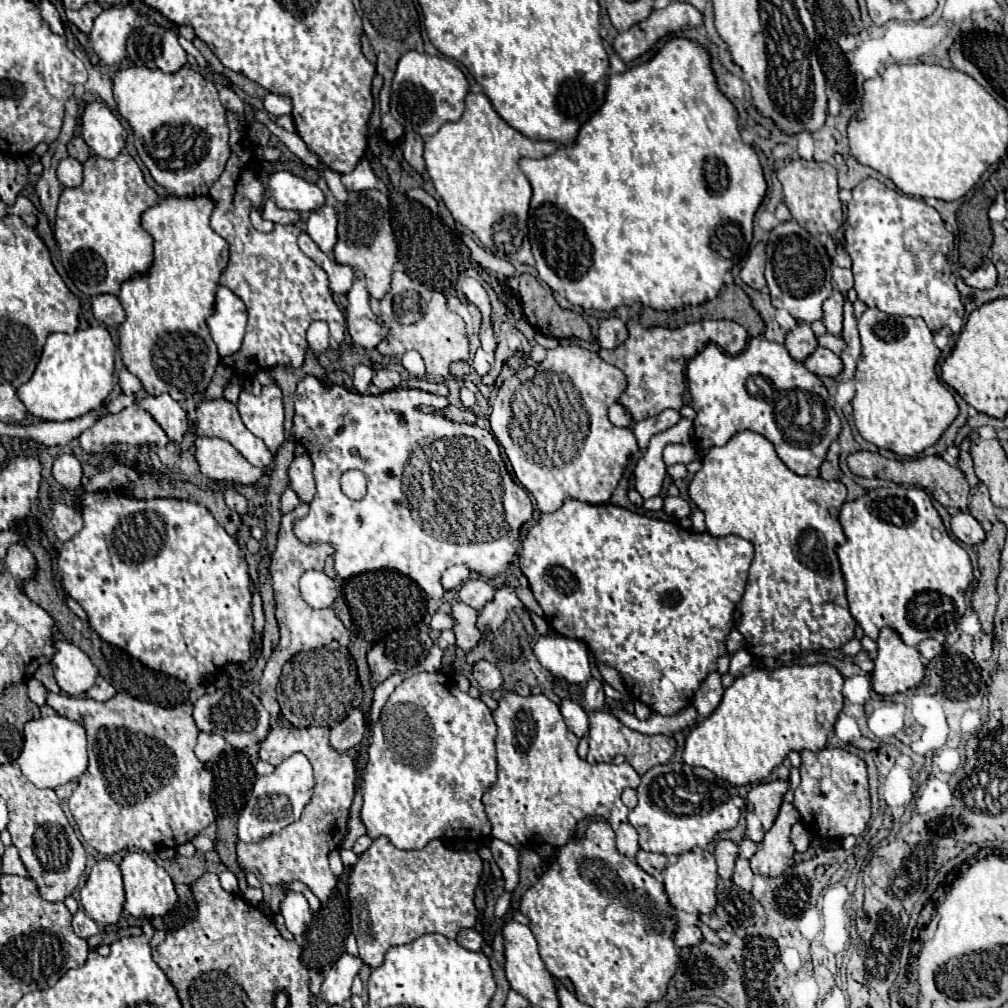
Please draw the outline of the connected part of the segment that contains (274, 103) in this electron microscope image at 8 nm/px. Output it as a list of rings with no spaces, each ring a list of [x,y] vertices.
[[[268,93],[264,97],[264,111],[268,111],[274,117],[286,115],[286,113],[292,111],[292,101],[286,95],[272,95],[272,93]]]

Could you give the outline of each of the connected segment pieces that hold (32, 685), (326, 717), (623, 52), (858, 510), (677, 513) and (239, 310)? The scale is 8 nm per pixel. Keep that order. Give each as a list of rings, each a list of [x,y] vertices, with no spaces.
[[[33,677],[27,681],[28,697],[39,707],[45,704],[47,689]]]
[[[336,641],[326,647],[294,655],[294,659],[290,659],[282,669],[280,689],[282,695],[278,703],[282,717],[298,729],[312,725],[334,727],[362,703],[362,685],[356,673],[356,665],[348,649],[338,645]]]
[[[684,1],[670,3],[666,9],[652,11],[648,19],[636,23],[630,31],[620,33],[612,47],[622,61],[632,61],[646,53],[660,37],[680,31],[684,25],[702,25],[702,13]]]
[[[902,485],[874,489],[852,503],[844,503],[840,525],[846,543],[836,547],[836,555],[846,583],[848,609],[864,633],[876,641],[880,629],[890,627],[912,647],[930,637],[944,641],[944,637],[956,629],[956,621],[964,615],[964,593],[972,583],[972,563],[968,553],[948,537],[930,495],[924,489]]]
[[[666,497],[664,499],[664,511],[666,511],[666,515],[676,517],[676,519],[690,517],[690,505],[682,497]]]
[[[218,285],[214,311],[206,319],[210,335],[218,347],[220,357],[232,355],[238,351],[246,331],[246,307],[244,303],[228,289]]]

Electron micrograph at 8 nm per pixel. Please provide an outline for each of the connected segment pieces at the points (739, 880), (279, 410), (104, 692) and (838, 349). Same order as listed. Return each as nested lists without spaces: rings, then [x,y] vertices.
[[[738,857],[738,859],[736,859],[736,869],[734,869],[732,881],[734,881],[738,887],[742,887],[744,891],[750,891],[750,889],[752,889],[752,877],[754,877],[754,873],[752,873],[752,869],[750,869],[750,865],[748,865],[748,859]]]
[[[262,387],[260,395],[242,391],[238,411],[244,425],[260,437],[272,453],[276,453],[284,441],[284,407],[280,387]]]
[[[98,677],[96,683],[94,683],[94,687],[90,687],[90,691],[86,691],[86,695],[92,697],[92,699],[96,699],[96,701],[108,701],[110,697],[116,695],[116,689],[108,681],[104,681],[102,677]]]
[[[826,333],[826,335],[818,337],[818,345],[822,345],[822,347],[826,347],[826,349],[834,351],[836,355],[840,355],[840,353],[842,353],[842,347],[844,347],[842,339],[840,339],[840,337],[836,337],[836,335],[832,335],[832,333]]]

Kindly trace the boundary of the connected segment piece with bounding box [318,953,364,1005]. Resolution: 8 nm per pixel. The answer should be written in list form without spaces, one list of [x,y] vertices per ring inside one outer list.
[[[342,955],[334,967],[328,971],[318,999],[324,1001],[326,1005],[350,1005],[350,997],[352,997],[352,979],[358,975],[360,967],[362,967],[362,959],[360,957],[352,957],[352,955]]]

